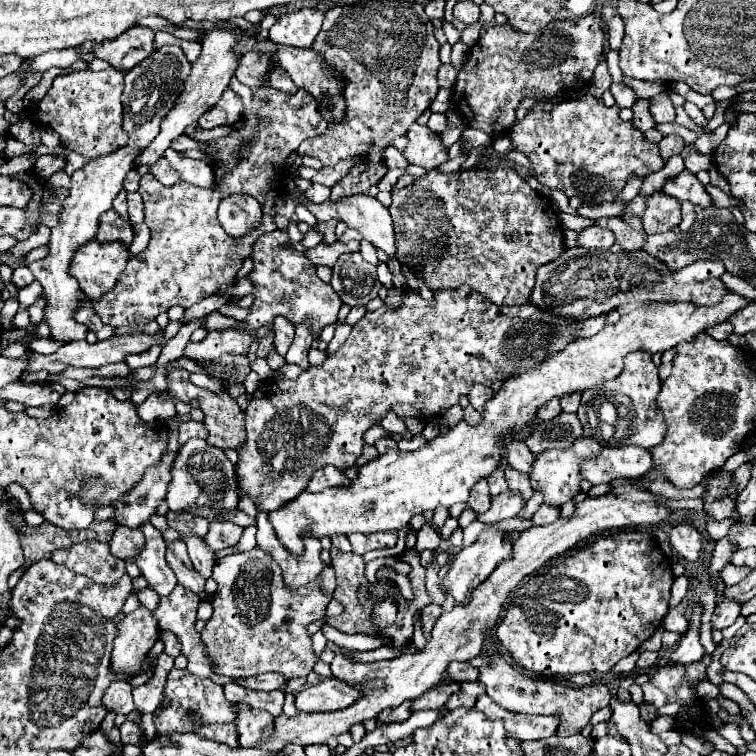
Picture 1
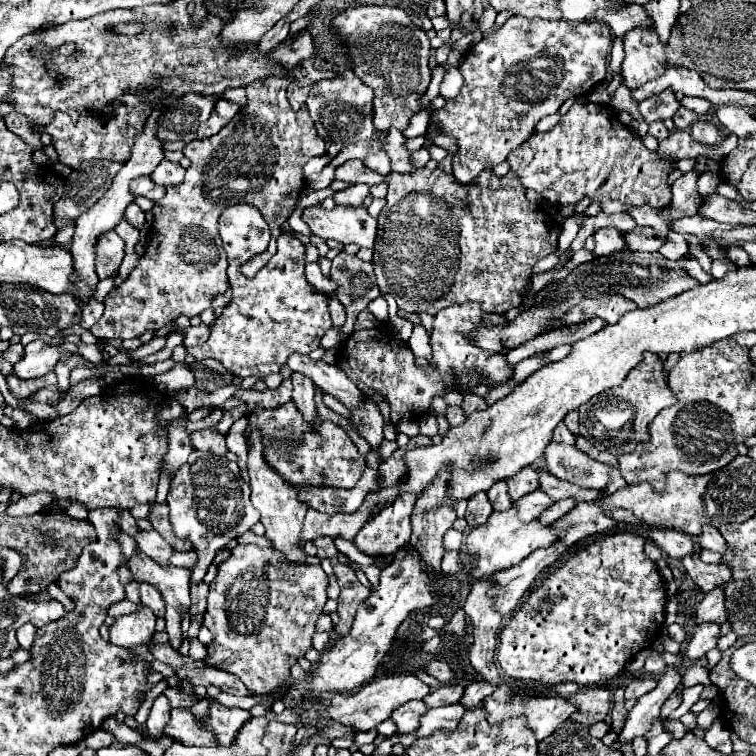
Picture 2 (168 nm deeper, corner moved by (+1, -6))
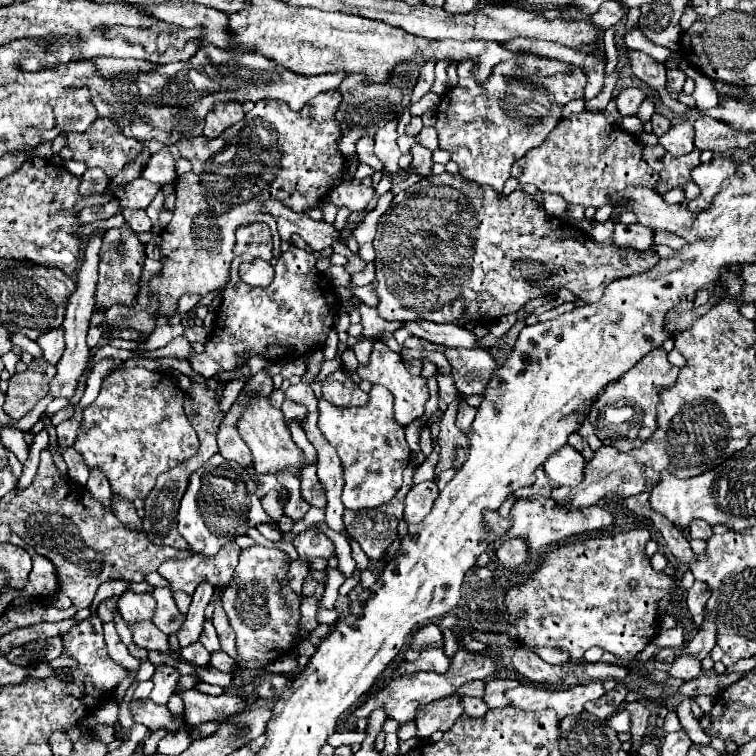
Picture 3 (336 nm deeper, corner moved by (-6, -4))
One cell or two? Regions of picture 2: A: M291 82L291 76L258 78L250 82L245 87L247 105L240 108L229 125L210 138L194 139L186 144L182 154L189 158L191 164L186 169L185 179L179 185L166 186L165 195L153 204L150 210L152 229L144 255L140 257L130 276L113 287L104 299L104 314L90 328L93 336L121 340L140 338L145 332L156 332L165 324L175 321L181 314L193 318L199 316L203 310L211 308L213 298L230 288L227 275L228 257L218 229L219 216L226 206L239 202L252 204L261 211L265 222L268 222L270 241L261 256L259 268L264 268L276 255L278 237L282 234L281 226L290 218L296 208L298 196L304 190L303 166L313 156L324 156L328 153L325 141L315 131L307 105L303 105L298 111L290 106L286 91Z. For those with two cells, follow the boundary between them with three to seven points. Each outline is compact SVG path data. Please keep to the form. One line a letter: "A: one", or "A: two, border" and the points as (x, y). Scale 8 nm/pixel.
A: one

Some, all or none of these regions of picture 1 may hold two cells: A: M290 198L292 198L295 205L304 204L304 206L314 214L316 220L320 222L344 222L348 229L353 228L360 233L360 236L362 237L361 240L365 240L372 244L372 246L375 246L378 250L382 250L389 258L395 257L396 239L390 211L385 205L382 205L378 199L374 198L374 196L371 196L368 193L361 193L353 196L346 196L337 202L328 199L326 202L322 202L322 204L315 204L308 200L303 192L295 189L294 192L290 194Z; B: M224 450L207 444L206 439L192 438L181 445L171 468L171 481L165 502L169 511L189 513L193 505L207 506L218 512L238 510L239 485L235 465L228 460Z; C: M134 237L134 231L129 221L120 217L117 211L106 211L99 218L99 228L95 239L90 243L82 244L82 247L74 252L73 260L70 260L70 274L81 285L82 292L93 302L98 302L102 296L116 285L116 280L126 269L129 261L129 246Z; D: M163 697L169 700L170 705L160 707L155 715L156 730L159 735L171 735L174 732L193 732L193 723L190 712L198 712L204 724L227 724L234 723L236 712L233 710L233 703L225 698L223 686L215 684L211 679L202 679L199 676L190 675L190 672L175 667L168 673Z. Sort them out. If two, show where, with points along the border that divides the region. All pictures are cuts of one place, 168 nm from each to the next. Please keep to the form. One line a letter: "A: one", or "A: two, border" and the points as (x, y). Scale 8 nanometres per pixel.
A: one
B: one
C: two, border (95, 240), (119, 240), (128, 247)
D: one

